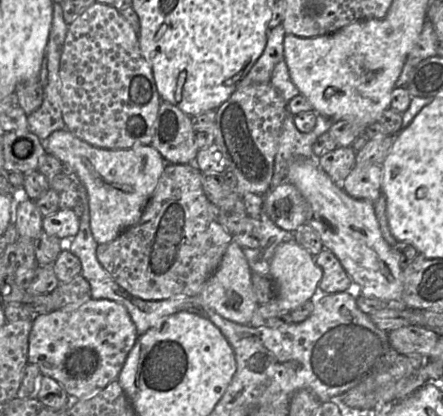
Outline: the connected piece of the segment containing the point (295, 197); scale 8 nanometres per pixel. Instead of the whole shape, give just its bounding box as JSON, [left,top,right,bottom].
[263,182,306,233]

